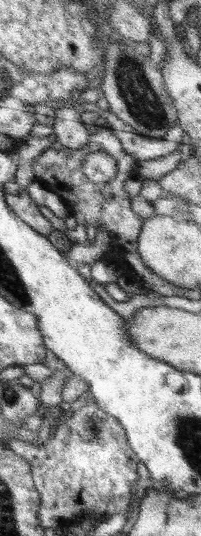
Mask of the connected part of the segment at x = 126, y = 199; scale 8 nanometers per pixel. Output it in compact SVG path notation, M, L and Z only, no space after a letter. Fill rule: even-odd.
M104 126L90 132L90 141L82 149L68 149L66 147L63 150L54 150L50 146L48 149L44 149L32 164L36 180L44 185L48 191L54 191L62 201L66 202L70 208L70 216L75 217L78 225L85 228L92 225L98 232L100 231L99 227L102 227L102 230L108 233L109 248L102 260L122 268L122 272L126 273L128 281L131 282L137 282L137 280L133 272L129 272L125 256L132 252L140 258L138 251L136 251L136 240L138 240L138 235L140 235L142 225L144 225L144 219L138 217L130 207L132 197L124 191L126 181L130 178L137 178L132 171L135 163L134 159L123 150L120 140L112 133L111 128ZM95 151L108 151L115 156L117 161L115 177L105 184L98 185L90 181L90 178L87 178L86 174L83 173L82 162L89 153Z

